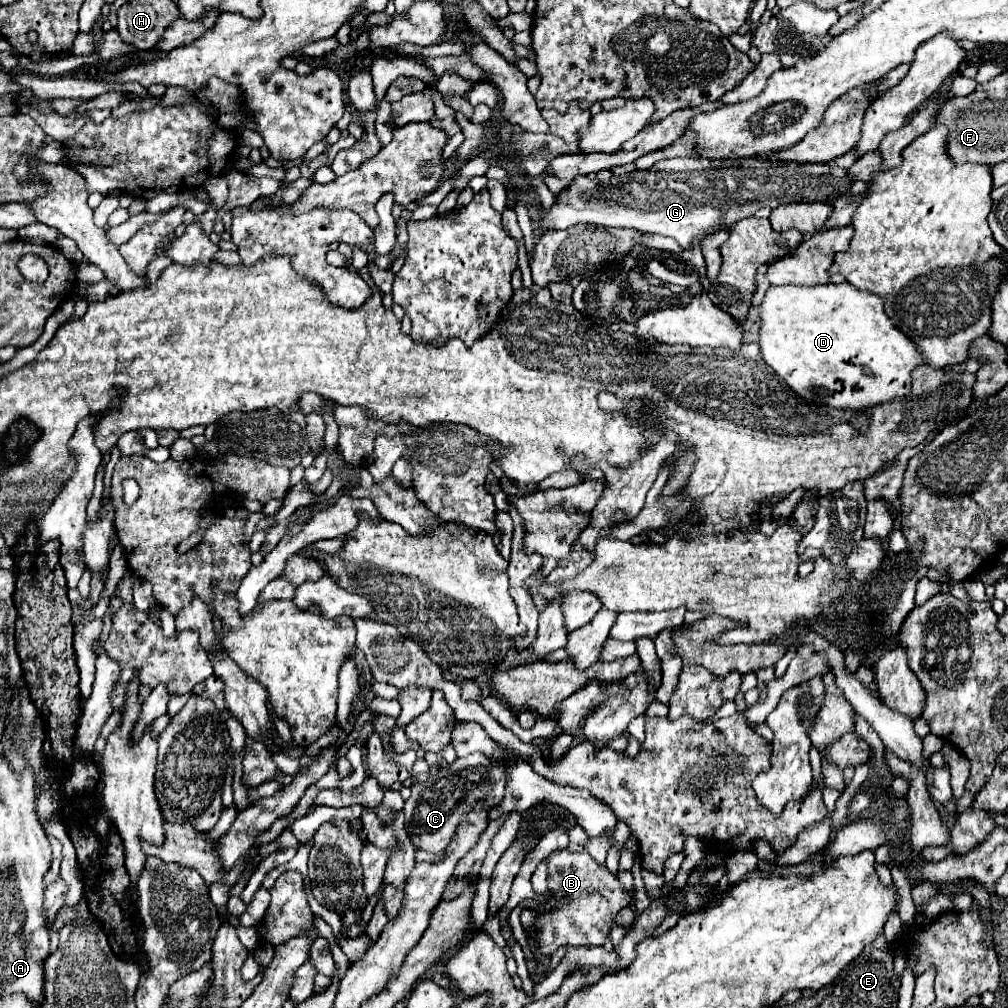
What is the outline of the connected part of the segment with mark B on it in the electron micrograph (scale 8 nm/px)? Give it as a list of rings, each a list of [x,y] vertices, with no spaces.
[[[554,850],[546,860],[548,864],[548,892],[552,898],[556,898],[556,904],[546,910],[542,916],[538,916],[532,924],[532,938],[538,944],[538,950],[544,956],[552,956],[556,948],[572,944],[572,946],[602,946],[610,938],[610,924],[618,910],[630,904],[632,894],[618,882],[618,878],[602,864],[596,864],[596,860],[584,850],[584,852],[570,852],[570,850]]]

